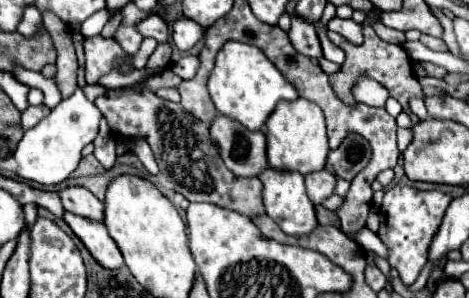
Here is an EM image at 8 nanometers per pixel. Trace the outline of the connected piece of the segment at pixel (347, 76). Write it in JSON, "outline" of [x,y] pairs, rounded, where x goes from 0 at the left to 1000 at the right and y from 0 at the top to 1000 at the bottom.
{"outline":[[[778,87],[778,94],[774,94],[774,121],[778,121],[778,141],[774,141],[770,154],[761,154],[761,148],[748,148],[748,141],[744,141],[740,128],[731,128],[727,114],[701,107],[701,134],[706,134],[714,154],[723,154],[723,161],[736,174],[736,188],[740,188],[736,208],[731,208],[727,242],[719,242],[719,248],[706,255],[710,302],[731,329],[731,342],[757,349],[757,336],[753,336],[753,322],[748,322],[748,289],[753,289],[753,275],[757,275],[770,248],[783,248],[783,255],[791,255],[795,268],[804,268],[808,282],[817,282],[817,289],[829,302],[829,315],[834,315],[842,336],[855,342],[859,376],[872,383],[872,396],[881,403],[881,416],[889,416],[893,396],[876,376],[872,336],[876,336],[876,329],[906,329],[906,315],[902,315],[902,302],[898,302],[893,275],[889,275],[889,255],[885,255],[885,242],[881,242],[881,208],[876,208],[868,168],[864,168],[859,154],[851,154],[851,148],[817,141],[817,134],[800,114],[800,101],[795,101],[791,87]]]}

